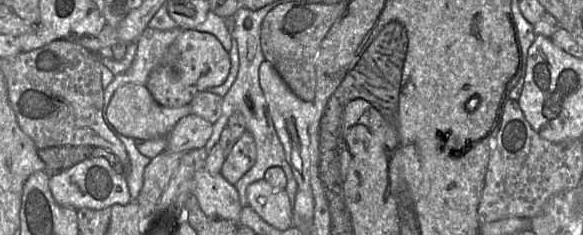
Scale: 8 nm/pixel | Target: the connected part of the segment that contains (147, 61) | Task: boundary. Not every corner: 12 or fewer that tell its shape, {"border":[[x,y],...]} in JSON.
{"border":[[148,27],[131,67],[104,89],[102,115],[126,83],[146,85],[150,73],[173,61],[180,29]]}

